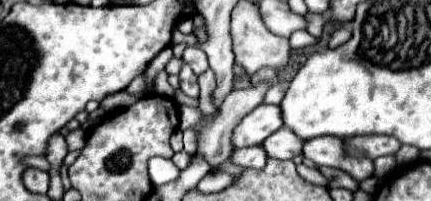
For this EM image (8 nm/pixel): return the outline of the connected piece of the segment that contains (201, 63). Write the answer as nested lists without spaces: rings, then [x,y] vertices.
[[[186,48],[184,50],[184,56],[182,60],[186,64],[190,64],[190,68],[194,70],[196,76],[200,76],[202,72],[208,70],[208,60],[206,60],[206,54],[200,50],[200,48]]]

